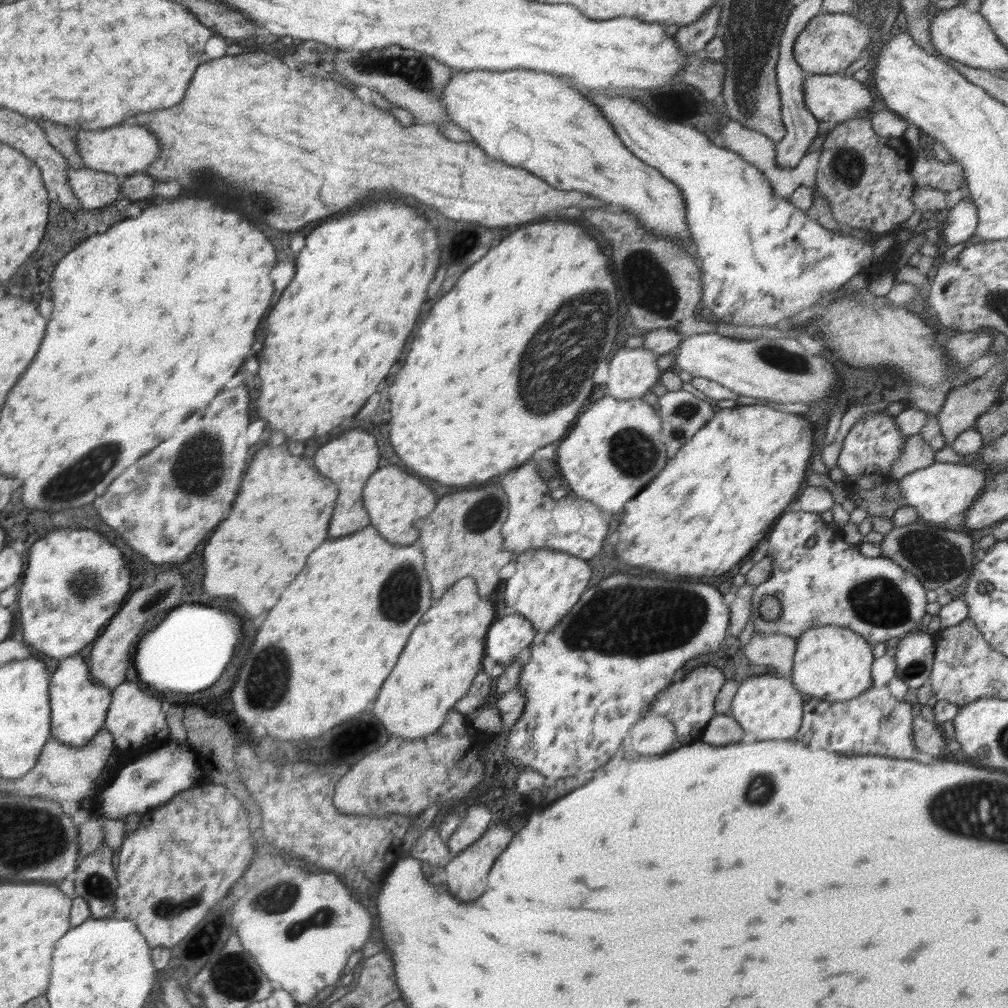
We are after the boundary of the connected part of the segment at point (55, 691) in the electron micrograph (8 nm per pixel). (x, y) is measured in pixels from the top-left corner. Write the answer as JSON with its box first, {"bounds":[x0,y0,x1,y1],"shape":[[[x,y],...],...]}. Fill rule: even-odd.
{"bounds":[51,654,112,747],"shape":[[[79,654],[63,658],[51,678],[52,736],[68,746],[81,747],[91,741],[102,728],[112,702],[112,692],[92,676],[85,659]]]}

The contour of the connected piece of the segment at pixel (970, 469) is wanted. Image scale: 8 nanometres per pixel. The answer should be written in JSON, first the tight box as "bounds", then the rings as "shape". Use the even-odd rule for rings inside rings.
{"bounds":[898,461,987,524],"shape":[[[935,461],[928,468],[917,470],[912,474],[907,474],[904,478],[898,480],[899,487],[901,488],[901,498],[906,501],[905,506],[914,507],[918,511],[921,520],[930,521],[937,524],[944,524],[952,518],[960,518],[962,522],[965,512],[972,508],[980,498],[981,492],[987,488],[986,474],[984,468],[978,465],[958,465],[954,463],[944,463]]]}

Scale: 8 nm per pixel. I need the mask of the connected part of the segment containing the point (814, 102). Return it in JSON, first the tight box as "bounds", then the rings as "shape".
{"bounds":[802,72,874,122],"shape":[[[838,72],[831,75],[807,74],[802,86],[802,94],[807,109],[819,120],[824,122],[844,122],[853,118],[860,110],[874,107],[874,96],[866,90],[864,83]]]}

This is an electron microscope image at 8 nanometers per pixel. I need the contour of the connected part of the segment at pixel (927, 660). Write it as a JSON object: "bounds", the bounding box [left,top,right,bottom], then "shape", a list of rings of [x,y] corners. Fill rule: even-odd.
{"bounds":[895,632,935,688],"shape":[[[912,632],[898,642],[895,654],[896,677],[901,678],[910,688],[920,688],[929,678],[935,653],[934,635]]]}

